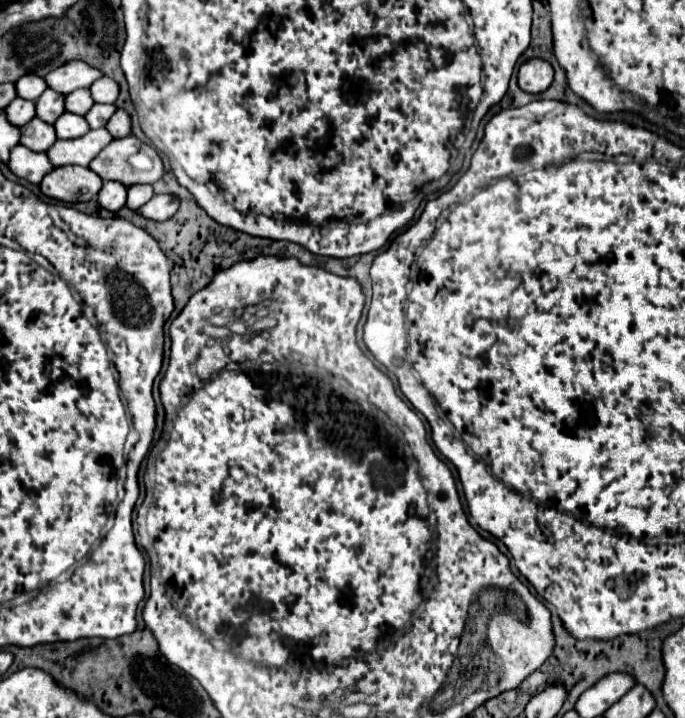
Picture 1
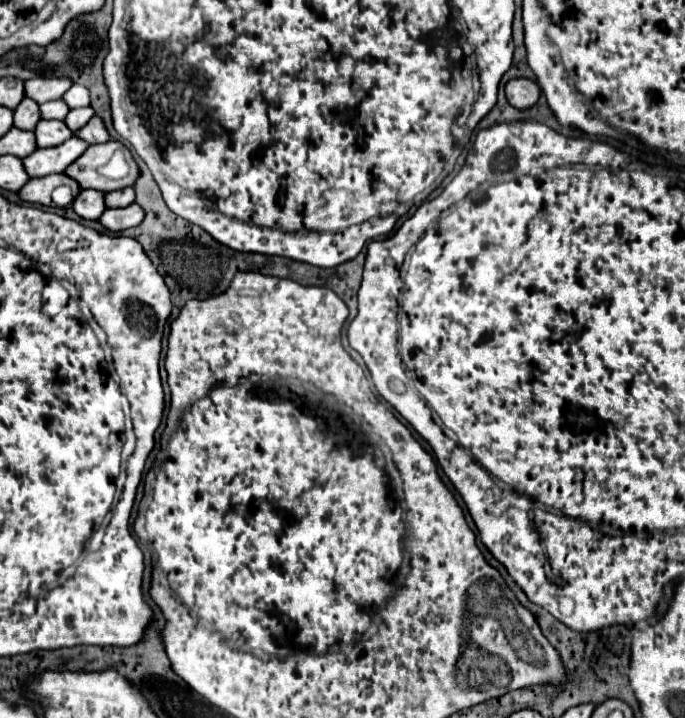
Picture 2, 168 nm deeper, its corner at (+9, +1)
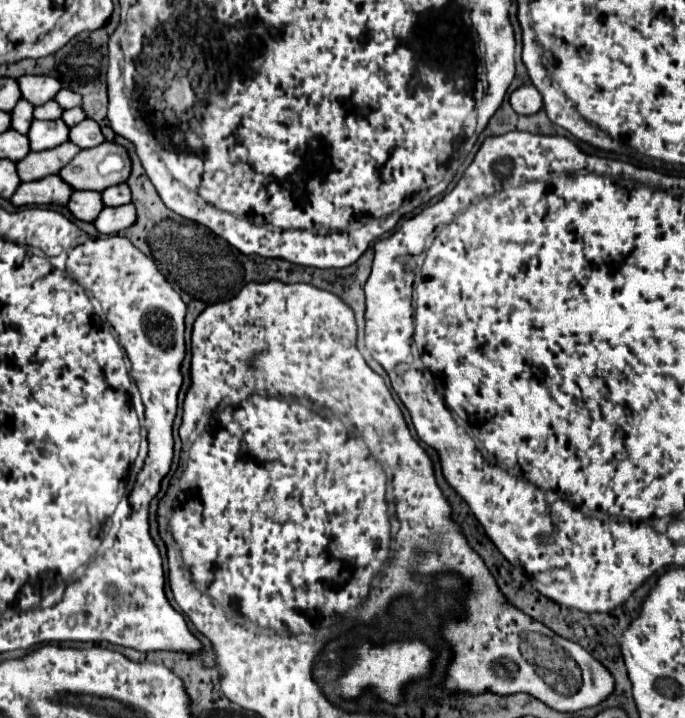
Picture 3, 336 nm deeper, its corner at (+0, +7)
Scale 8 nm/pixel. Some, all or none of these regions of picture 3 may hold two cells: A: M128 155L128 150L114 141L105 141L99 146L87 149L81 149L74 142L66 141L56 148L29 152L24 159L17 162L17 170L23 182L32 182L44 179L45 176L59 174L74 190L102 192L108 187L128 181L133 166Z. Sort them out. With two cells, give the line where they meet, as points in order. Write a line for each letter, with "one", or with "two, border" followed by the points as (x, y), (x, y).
A: two, border (80, 148), (78, 153), (59, 173)

